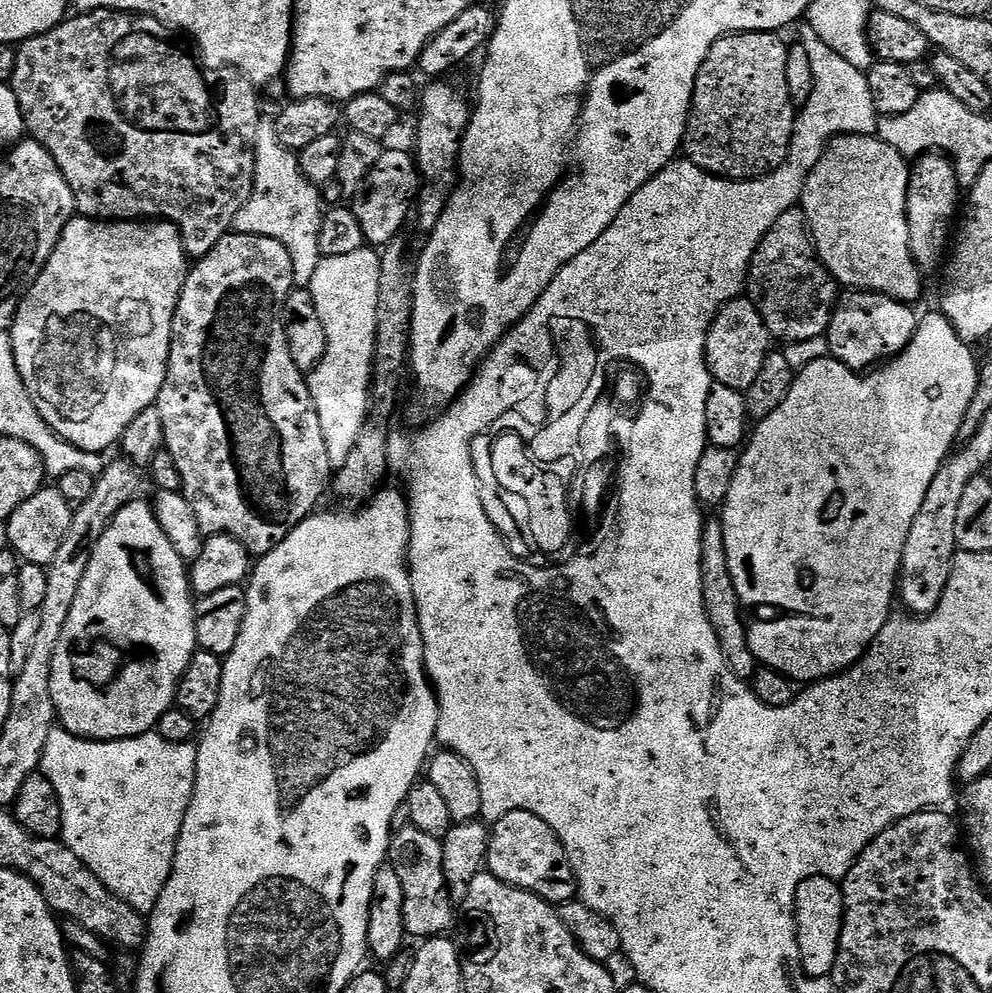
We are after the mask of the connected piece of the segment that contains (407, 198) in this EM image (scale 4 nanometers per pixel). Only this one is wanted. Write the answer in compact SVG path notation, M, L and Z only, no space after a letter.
M389 147L382 158L378 158L378 166L370 170L350 201L352 213L356 215L358 226L369 245L387 246L401 235L400 231L403 230L408 215L413 215L421 183L420 169L417 168L411 151L403 152L400 148Z

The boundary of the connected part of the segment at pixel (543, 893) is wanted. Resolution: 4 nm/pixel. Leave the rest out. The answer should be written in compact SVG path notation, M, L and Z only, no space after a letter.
M511 811L493 823L486 866L500 881L533 892L553 906L568 903L579 893L576 872L560 836L530 811Z

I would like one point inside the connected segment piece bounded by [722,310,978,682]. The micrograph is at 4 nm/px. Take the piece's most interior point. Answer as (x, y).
(815, 522)

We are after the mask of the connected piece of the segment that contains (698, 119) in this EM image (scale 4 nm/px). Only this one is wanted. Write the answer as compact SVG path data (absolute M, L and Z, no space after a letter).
M737 32L723 36L709 50L706 62L702 62L692 91L692 108L688 112L682 152L703 172L723 176L725 180L756 180L782 166L788 157L798 112L790 98L790 90L786 90L789 45L783 44L780 38L774 32Z

